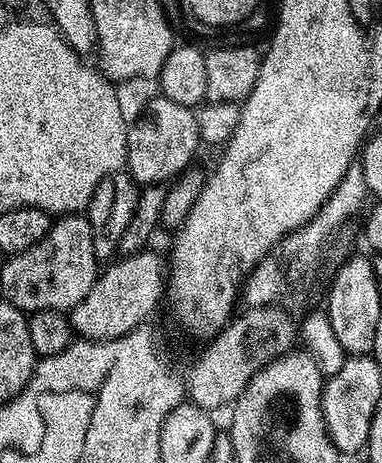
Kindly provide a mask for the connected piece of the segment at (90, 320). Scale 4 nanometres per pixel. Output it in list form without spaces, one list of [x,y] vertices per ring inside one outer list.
[[[145,248],[138,254],[130,254],[113,261],[99,271],[96,283],[86,292],[82,301],[70,311],[73,335],[89,342],[109,342],[118,336],[126,336],[134,328],[145,325],[148,317],[162,302],[166,292],[166,262],[163,257]]]

